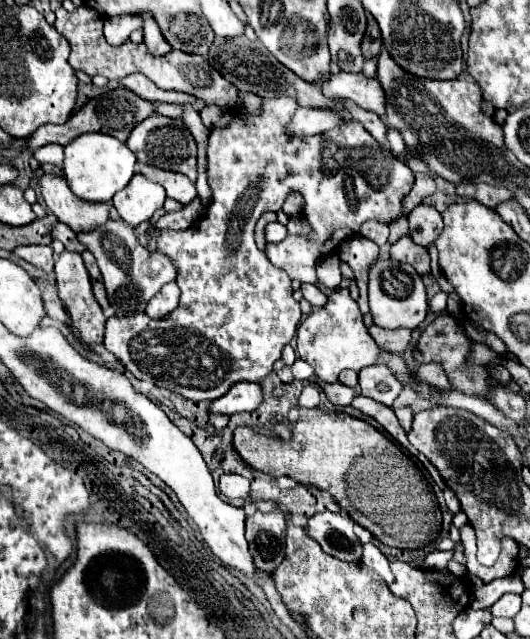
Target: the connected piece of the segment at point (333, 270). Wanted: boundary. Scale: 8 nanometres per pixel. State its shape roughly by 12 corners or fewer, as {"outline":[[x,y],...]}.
{"outline":[[336,253],[318,259],[318,281],[340,285],[340,259]]}

